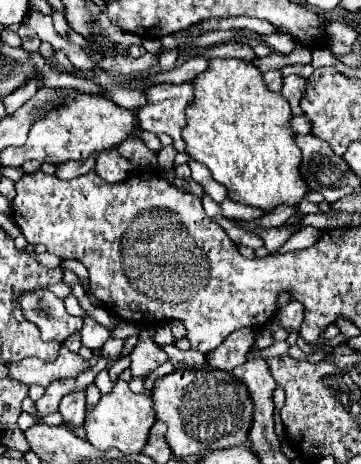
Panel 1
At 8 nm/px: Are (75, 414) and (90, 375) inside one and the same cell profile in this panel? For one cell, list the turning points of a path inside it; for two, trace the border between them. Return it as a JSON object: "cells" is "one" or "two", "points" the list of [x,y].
{"cells":"two","points":[[58,412],[61,399],[64,398],[66,394],[69,394],[73,391],[85,389]]}

